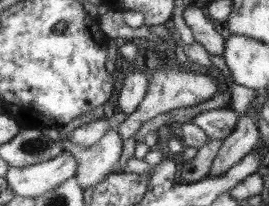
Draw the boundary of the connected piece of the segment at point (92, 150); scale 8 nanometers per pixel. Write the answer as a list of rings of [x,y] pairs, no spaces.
[[[117,127],[109,128],[105,135],[91,147],[79,147],[69,139],[63,141],[64,151],[73,153],[77,158],[77,173],[75,178],[79,180],[81,188],[95,186],[102,182],[115,171],[121,153],[126,144],[119,134]]]

